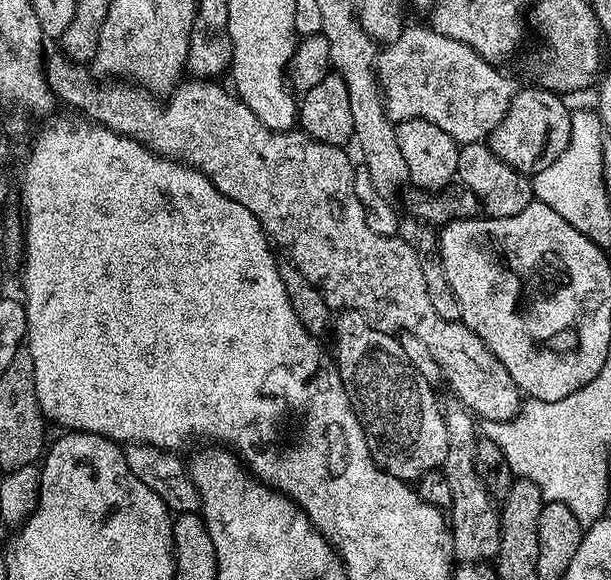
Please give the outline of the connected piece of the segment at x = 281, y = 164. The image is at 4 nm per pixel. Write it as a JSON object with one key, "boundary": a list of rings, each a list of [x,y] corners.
{"boundary":[[[63,54],[56,55],[51,58],[48,57],[45,60],[45,77],[54,97],[60,103],[62,100],[63,103],[70,104],[73,108],[78,108],[81,111],[78,113],[84,114],[90,121],[99,123],[104,128],[110,128],[110,130],[117,132],[121,136],[130,136],[132,140],[138,140],[140,144],[144,144],[145,147],[157,153],[158,156],[168,156],[170,160],[186,164],[188,168],[196,168],[197,171],[203,173],[227,198],[239,202],[239,206],[247,206],[247,210],[251,210],[253,217],[261,223],[261,228],[265,231],[266,237],[278,249],[281,247],[285,251],[284,255],[292,260],[293,265],[301,271],[303,278],[307,278],[307,282],[311,282],[323,293],[326,302],[329,303],[330,309],[345,309],[361,312],[372,323],[376,324],[377,327],[385,329],[390,334],[396,333],[398,331],[396,328],[401,328],[400,330],[415,334],[415,338],[421,339],[427,345],[427,350],[431,350],[435,362],[441,367],[441,375],[444,383],[446,385],[449,383],[453,387],[453,392],[457,395],[454,397],[460,403],[464,404],[473,413],[474,417],[480,418],[482,421],[510,420],[517,415],[523,403],[523,393],[517,387],[515,378],[511,378],[511,374],[507,374],[507,368],[503,366],[503,362],[499,362],[499,358],[495,358],[495,354],[491,354],[489,347],[466,324],[461,323],[460,320],[444,320],[443,318],[439,318],[439,314],[435,314],[435,306],[431,306],[431,298],[427,298],[427,285],[423,283],[421,259],[417,256],[416,247],[412,243],[409,245],[407,241],[401,240],[402,237],[400,235],[384,236],[383,234],[375,234],[375,230],[371,230],[371,226],[367,226],[367,222],[365,221],[365,208],[359,202],[359,198],[355,194],[355,186],[353,185],[355,164],[349,161],[349,156],[345,153],[346,149],[344,147],[312,140],[307,133],[300,130],[272,132],[267,126],[263,126],[263,122],[259,122],[259,118],[255,118],[255,114],[251,114],[251,110],[242,100],[238,100],[232,91],[226,90],[224,92],[217,85],[217,82],[212,82],[207,78],[182,79],[177,87],[168,93],[166,100],[169,101],[166,104],[160,104],[157,101],[160,99],[154,98],[140,86],[134,86],[129,82],[102,82],[86,65],[74,64],[73,61],[69,60]]]}

